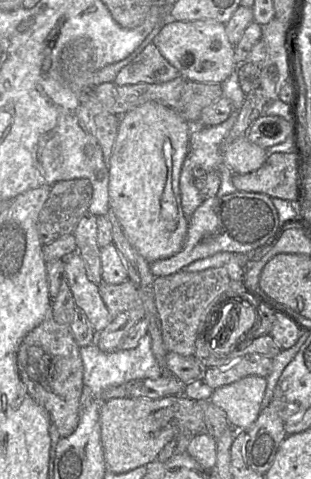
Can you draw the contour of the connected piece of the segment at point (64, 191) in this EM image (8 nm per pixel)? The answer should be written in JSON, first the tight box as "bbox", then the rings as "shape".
{"bbox":[37,178,92,245],"shape":[[[85,178],[63,180],[51,186],[37,222],[43,245],[73,234],[81,217],[89,211],[92,193],[92,184]]]}

